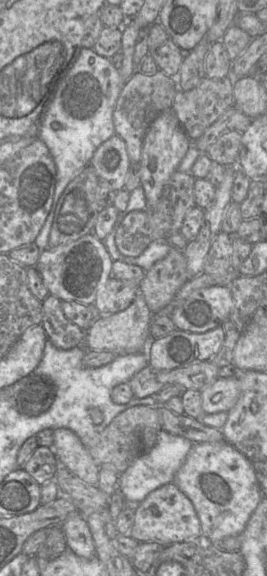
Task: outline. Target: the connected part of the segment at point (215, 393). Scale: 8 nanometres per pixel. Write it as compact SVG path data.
M235 376L218 378L201 391L204 413L228 412L239 397L239 381Z

